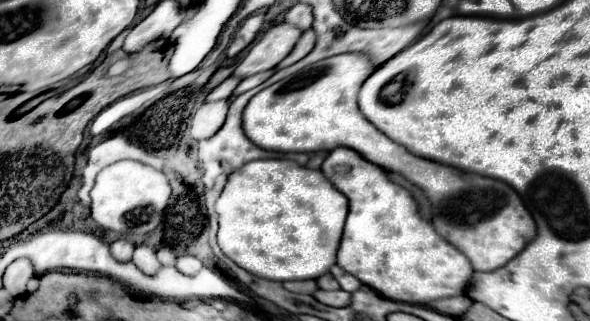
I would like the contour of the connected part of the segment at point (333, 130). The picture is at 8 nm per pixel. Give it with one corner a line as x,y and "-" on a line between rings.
344,53
312,63
300,73
262,89
250,99
242,113
244,133
256,143
256,147
266,151
314,153
348,147
386,171
402,173
426,193
434,207
432,223
436,231
470,259
474,271
494,271
506,265
536,237
536,223
520,195
504,181
464,173
416,157
402,145
390,141
384,133
376,131
356,105
360,85
374,69
376,65
364,53

